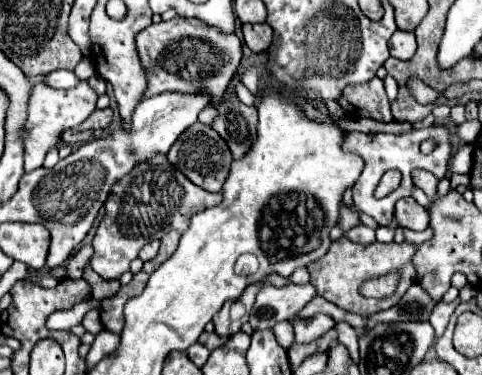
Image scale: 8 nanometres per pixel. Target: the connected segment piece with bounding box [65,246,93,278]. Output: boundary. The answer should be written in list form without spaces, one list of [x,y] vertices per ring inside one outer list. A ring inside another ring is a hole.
[[[83,246],[71,260],[69,260],[69,264],[67,264],[67,278],[81,278],[81,274],[83,274],[83,266],[91,260],[91,256],[93,256],[93,248],[91,246]]]

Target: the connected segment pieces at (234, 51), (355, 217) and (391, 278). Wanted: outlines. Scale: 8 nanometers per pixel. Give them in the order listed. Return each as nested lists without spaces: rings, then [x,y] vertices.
[[[173,18],[169,22],[159,22],[159,24],[151,24],[147,26],[143,32],[137,34],[137,50],[139,56],[141,52],[147,52],[149,58],[155,62],[155,68],[147,68],[149,70],[149,88],[145,92],[145,98],[161,94],[161,92],[207,92],[211,94],[215,100],[223,98],[225,88],[229,84],[229,80],[233,78],[239,62],[241,62],[241,42],[235,34],[225,36],[221,34],[217,28],[211,28],[207,24],[203,24],[201,20],[195,18]]]
[[[341,206],[341,218],[339,218],[339,226],[347,232],[349,228],[357,226],[359,224],[359,214],[357,210],[353,208],[347,208],[347,206]]]
[[[387,272],[385,276],[377,276],[373,280],[365,280],[365,284],[361,286],[361,294],[365,298],[385,298],[391,296],[397,288],[397,280],[399,280],[399,272]]]

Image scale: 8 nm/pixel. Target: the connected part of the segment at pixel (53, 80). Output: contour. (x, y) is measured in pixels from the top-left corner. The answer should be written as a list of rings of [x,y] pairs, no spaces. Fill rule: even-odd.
[[[57,70],[57,72],[49,72],[47,76],[43,76],[43,84],[47,84],[49,88],[73,88],[77,86],[77,82],[79,80],[69,70]]]

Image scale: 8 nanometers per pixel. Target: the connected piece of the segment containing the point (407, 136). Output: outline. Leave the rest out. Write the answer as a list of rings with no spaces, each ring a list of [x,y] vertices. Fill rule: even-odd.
[[[433,124],[433,126],[427,126],[427,128],[413,128],[409,132],[403,132],[403,134],[361,134],[361,132],[349,132],[347,134],[347,140],[345,140],[345,146],[347,150],[351,152],[357,152],[359,156],[363,156],[365,160],[365,168],[357,180],[357,184],[353,186],[353,200],[355,200],[355,206],[369,214],[379,226],[389,226],[393,222],[393,212],[395,212],[395,202],[399,198],[407,198],[411,196],[411,190],[413,190],[413,182],[411,182],[411,172],[415,168],[425,168],[432,172],[439,180],[443,180],[447,176],[447,170],[449,170],[449,160],[451,160],[451,154],[453,154],[453,148],[451,148],[451,136],[449,136],[449,128],[445,124]],[[425,138],[435,138],[437,140],[437,148],[435,152],[431,154],[421,154],[419,152],[419,144],[421,140]],[[391,168],[397,168],[403,178],[401,178],[401,186],[391,192],[389,196],[377,200],[373,198],[373,190],[377,188],[379,180],[381,180],[381,174],[391,170]]]

